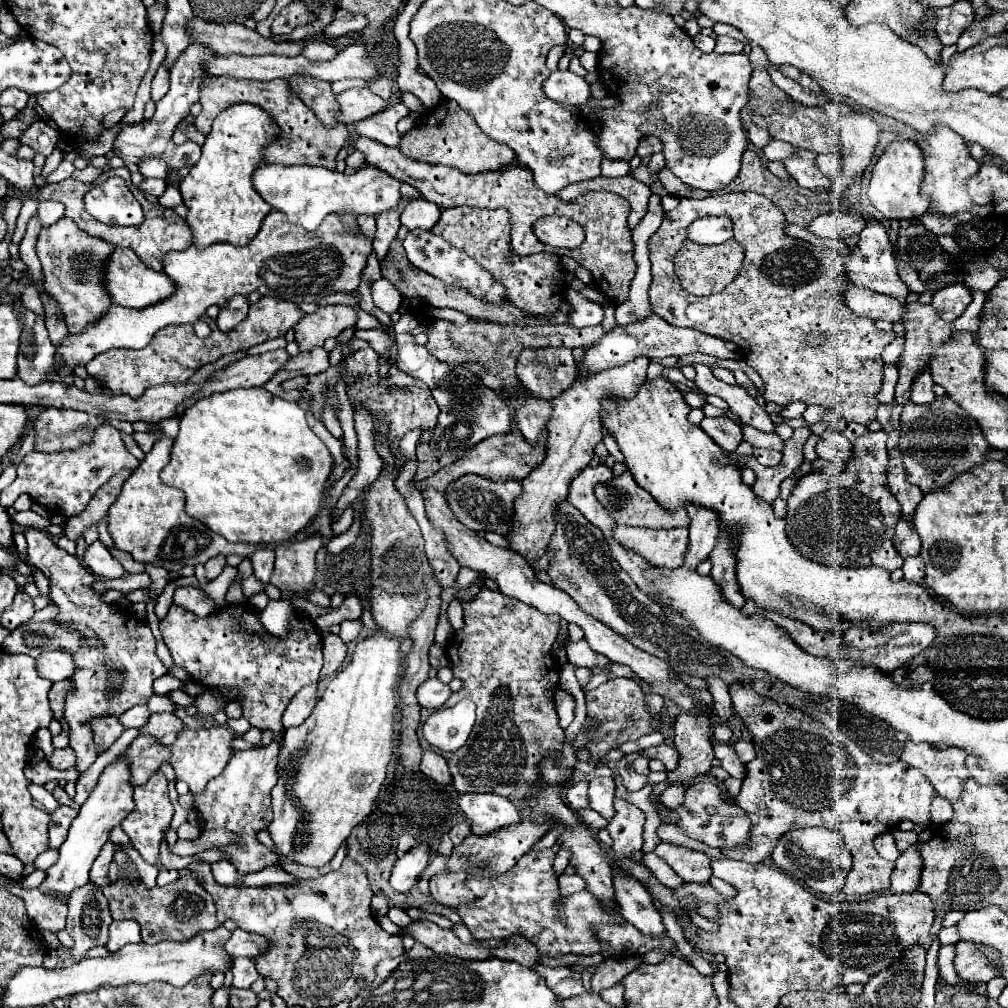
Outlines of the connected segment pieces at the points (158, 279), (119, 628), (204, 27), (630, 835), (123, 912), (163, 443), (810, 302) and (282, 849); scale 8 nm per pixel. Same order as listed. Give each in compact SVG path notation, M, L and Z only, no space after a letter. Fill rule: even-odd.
M131 249L113 251L109 265L107 265L107 273L105 273L105 285L107 285L111 299L117 305L131 307L131 309L145 309L149 305L165 301L175 291L175 283L165 273L157 273L151 267L145 267L145 263L141 263L141 259Z
M27 527L25 539L27 539L27 561L31 565L35 565L39 571L43 571L43 575L49 579L51 601L61 609L61 613L55 621L59 621L59 623L61 621L73 621L77 625L77 629L81 631L81 635L87 639L87 647L89 647L89 649L77 651L73 655L75 657L75 675L71 677L71 681L75 683L75 691L69 693L69 697L65 701L65 719L71 727L71 747L77 753L75 769L79 775L83 775L99 755L95 745L93 745L93 735L91 735L87 721L91 717L99 717L99 715L121 715L127 709L131 709L133 705L147 703L147 699L153 695L153 681L157 677L165 675L167 669L165 669L163 661L155 655L155 637L153 637L149 625L141 623L137 627L137 621L131 615L127 617L127 613L117 613L117 609L113 605L103 603L101 595L91 591L91 583L95 581L93 573L85 571L85 567L79 563L77 557L69 555L65 549L59 549L45 531L39 531L35 527Z
M203 19L189 23L191 41L207 43L219 55L279 55L295 57L303 51L303 43L280 42L263 39L257 31L245 25L221 25Z
M615 799L615 817L609 821L607 829L613 839L613 851L617 855L631 857L633 851L639 851L643 845L643 823L645 815L635 805Z
M119 871L119 881L101 887L101 891L109 901L113 919L133 919L141 925L143 943L161 943L165 939L185 941L193 939L193 935L197 935L203 929L215 929L219 925L215 915L215 903L211 895L201 887L195 875L179 877L177 881L165 887L147 889L143 883L125 885L125 877Z
M163 435L153 449L145 455L145 459L139 463L139 467L131 473L131 477L123 483L123 491L117 497L117 501L109 509L109 535L113 537L113 543L117 549L131 553L137 561L153 563L159 567L165 567L167 571L179 571L185 565L205 563L207 559L215 555L241 555L251 557L253 551L261 549L263 545L237 545L227 543L217 533L209 531L203 523L187 515L185 511L185 497L179 489L165 485L159 479L161 469L169 463L173 439Z
M725 193L711 195L705 199L681 199L677 209L665 213L661 227L649 239L649 259L653 273L649 289L651 309L675 327L689 327L725 341L735 341L737 347L743 349L745 361L759 371L765 385L765 401L773 401L781 407L793 401L821 405L837 411L847 421L869 425L877 419L875 413L881 405L877 399L883 383L881 353L895 339L895 333L885 333L877 329L873 319L859 317L853 311L849 311L849 307L845 307L843 291L851 283L849 279L845 279L845 261L837 251L825 245L813 245L809 241L793 239L783 233L783 225L785 215L767 197L759 193ZM709 215L726 215L733 220L735 241L743 247L745 259L737 279L733 279L723 291L709 297L697 297L681 287L681 279L675 272L673 259L683 242L687 241L687 227L697 217ZM809 333L825 335L827 343L807 347Z
M421 585L411 595L387 593L381 587L373 587L369 601L377 631L373 631L371 637L357 643L351 663L331 677L313 713L301 725L283 731L283 745L277 757L279 781L271 791L271 807L275 819L271 821L267 831L271 833L271 839L275 841L279 853L283 853L289 859L295 859L301 865L317 869L321 869L325 863L333 859L335 851L349 837L351 829L373 811L379 787L385 781L385 771L389 761L393 759L395 741L399 741L397 687L403 669L401 639L409 637L409 625L425 609L427 585Z

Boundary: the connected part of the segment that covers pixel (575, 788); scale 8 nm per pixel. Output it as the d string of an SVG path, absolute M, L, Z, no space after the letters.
M577 781L567 789L567 803L571 809L589 807L589 803L587 803L587 781Z

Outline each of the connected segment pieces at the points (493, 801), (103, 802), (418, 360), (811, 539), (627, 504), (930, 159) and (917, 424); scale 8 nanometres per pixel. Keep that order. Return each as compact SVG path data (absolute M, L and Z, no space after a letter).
M465 793L459 799L459 807L471 821L471 833L475 835L491 833L519 821L513 803L495 793Z
M119 755L113 763L109 763L103 773L99 775L99 781L87 801L81 805L79 815L73 819L69 827L69 835L59 847L59 861L47 869L47 879L39 885L41 891L59 891L59 893L71 893L77 887L83 887L89 883L89 869L99 855L103 843L109 839L109 831L115 825L121 825L125 815L133 811L133 785L131 785L131 767L129 759L125 755Z
M409 333L395 335L395 341L397 341L395 365L407 375L413 375L425 381L441 409L437 427L433 429L433 439L429 443L441 467L461 459L465 451L477 445L479 441L511 431L513 413L509 403L499 393L483 385L475 373L471 373L467 367L451 367L447 363L437 361L433 355L429 355L429 351L423 345L415 345L413 335Z
M883 431L859 437L855 441L855 463L847 465L841 473L827 475L813 471L797 481L795 489L789 495L789 509L785 521L787 521L787 537L797 547L799 553L817 563L835 565L835 567L879 565L887 571L895 571L903 565L903 555L893 545L895 525L901 513L901 505L897 503L897 499L893 499L893 493L889 491L889 483L885 477L889 461L885 441L887 435Z
M625 471L621 475L615 475L613 479L605 483L595 485L595 497L597 501L613 515L613 519L619 525L633 525L633 527L651 527L651 529L673 529L673 527L687 527L689 517L687 511L681 507L677 513L665 511L645 489L641 489L635 479Z
M937 127L929 137L923 139L921 147L925 149L925 179L921 185L921 193L931 199L931 207L937 209L939 215L955 215L969 211L973 201L967 193L967 181L979 171L979 163L969 155L965 141L953 133L949 127Z
M935 399L929 405L915 405L913 401L905 403L901 413L901 439L899 449L903 463L909 475L909 481L921 487L923 493L945 489L957 475L969 471L975 465L985 463L985 451L993 451L993 459L1001 461L1003 451L997 451L985 443L977 423L961 409L953 399Z

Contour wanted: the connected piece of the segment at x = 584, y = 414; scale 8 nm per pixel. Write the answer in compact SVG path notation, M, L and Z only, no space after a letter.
M637 357L621 367L613 367L591 375L585 381L573 383L569 391L563 391L557 399L553 399L553 417L549 421L549 437L545 445L545 459L543 463L531 471L523 481L523 495L515 501L515 515L513 515L513 533L509 535L511 549L521 553L529 563L539 559L539 555L549 545L549 539L555 531L555 513L559 501L565 501L569 495L571 481L581 473L583 467L589 465L593 459L593 449L603 437L603 423L601 423L601 399L633 399L641 383L645 383L649 367L649 357Z

